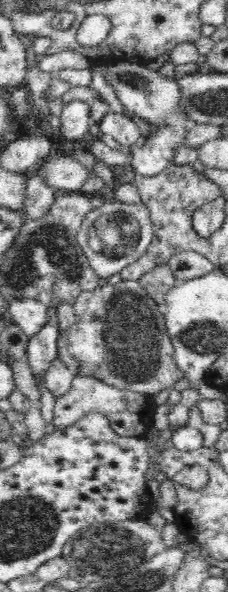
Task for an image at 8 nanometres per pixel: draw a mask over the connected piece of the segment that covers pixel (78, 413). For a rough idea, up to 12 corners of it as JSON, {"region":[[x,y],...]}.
{"region":[[74,376],[55,398],[53,423],[104,414],[122,437],[145,438],[154,409],[144,394]]}

